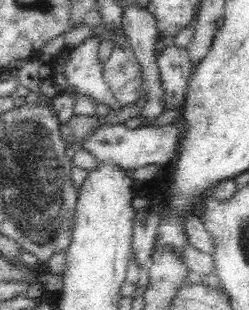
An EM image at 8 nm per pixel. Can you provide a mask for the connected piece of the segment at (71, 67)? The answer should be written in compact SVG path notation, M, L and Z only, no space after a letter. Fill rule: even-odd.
M90 36L69 52L63 70L69 88L76 93L90 95L96 104L104 103L119 108L117 100L103 77L103 64L97 59L99 36Z

